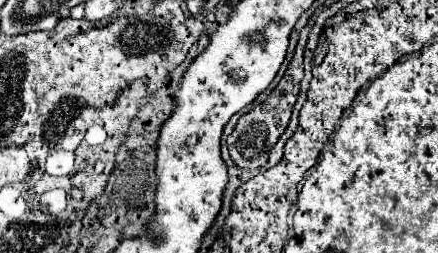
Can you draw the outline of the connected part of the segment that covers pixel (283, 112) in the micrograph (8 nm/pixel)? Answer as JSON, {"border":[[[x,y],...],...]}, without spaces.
{"border":[[[310,26],[300,30],[300,40],[298,40],[294,58],[292,58],[292,62],[286,68],[284,80],[280,80],[280,84],[272,90],[270,98],[266,102],[254,106],[248,114],[244,114],[238,120],[238,126],[234,128],[234,132],[228,136],[228,150],[230,150],[230,156],[232,156],[232,160],[234,160],[234,164],[238,168],[242,168],[242,170],[256,170],[256,168],[266,166],[270,150],[274,148],[278,138],[284,134],[284,130],[286,130],[286,126],[290,122],[290,116],[292,116],[292,108],[294,108],[294,104],[298,100],[300,80],[304,76],[304,72],[302,72],[302,54],[304,54],[304,48],[306,48],[306,42],[308,42],[308,34],[310,34]]]}

